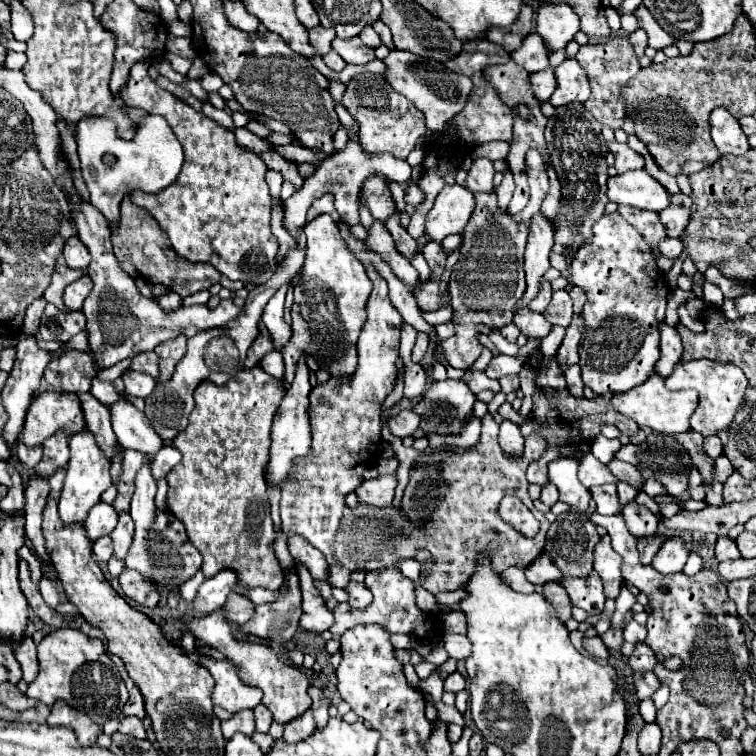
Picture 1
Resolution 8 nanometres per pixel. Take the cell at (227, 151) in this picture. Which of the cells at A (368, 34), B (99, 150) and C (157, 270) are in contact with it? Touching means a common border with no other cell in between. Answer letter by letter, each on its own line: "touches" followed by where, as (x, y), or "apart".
A: apart
B: touches (182, 161)
C: touches (168, 238)

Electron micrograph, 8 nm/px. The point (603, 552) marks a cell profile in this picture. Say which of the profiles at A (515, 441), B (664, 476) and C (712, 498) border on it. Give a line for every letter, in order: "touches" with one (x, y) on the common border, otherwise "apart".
A: apart
B: apart
C: apart

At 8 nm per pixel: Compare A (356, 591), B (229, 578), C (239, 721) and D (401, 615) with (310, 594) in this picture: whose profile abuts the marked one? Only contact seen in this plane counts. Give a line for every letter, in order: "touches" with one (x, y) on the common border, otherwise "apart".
A: apart
B: apart
C: apart
D: touches (333, 619)

